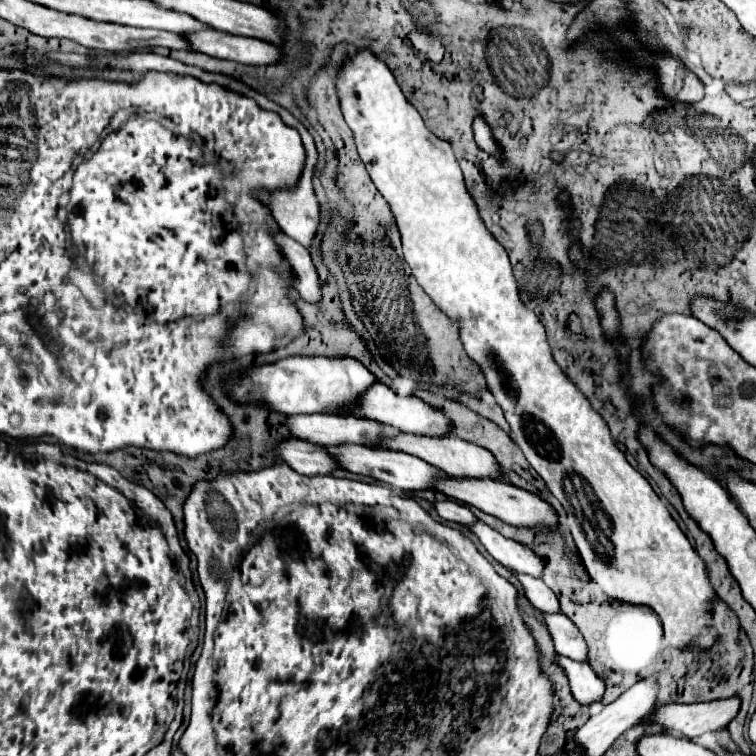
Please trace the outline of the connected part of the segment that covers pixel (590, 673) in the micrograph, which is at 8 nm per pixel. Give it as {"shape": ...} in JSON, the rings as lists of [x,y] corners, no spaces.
{"shape":[[[558,656],[558,664],[566,670],[572,694],[580,704],[590,706],[590,704],[602,700],[602,696],[606,692],[606,684],[602,684],[602,680],[598,680],[598,674],[590,668],[590,664],[580,664],[580,662],[568,660],[564,656]]]}

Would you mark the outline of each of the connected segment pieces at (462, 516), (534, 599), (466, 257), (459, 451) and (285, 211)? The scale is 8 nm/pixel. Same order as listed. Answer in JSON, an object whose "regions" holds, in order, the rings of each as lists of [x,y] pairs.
{"regions":[[[[452,500],[436,502],[436,510],[438,510],[438,514],[440,514],[444,520],[458,522],[458,524],[462,524],[462,526],[470,526],[470,524],[474,524],[474,520],[478,520],[466,506],[462,506],[462,504],[458,504],[458,502],[452,502]]],[[[516,574],[516,576],[522,582],[524,592],[528,600],[534,604],[534,608],[538,608],[540,612],[560,612],[558,596],[554,596],[554,592],[550,592],[550,588],[546,588],[542,580],[526,576],[526,574]]],[[[368,50],[352,56],[350,64],[344,66],[338,94],[358,154],[394,214],[402,236],[404,260],[432,302],[458,324],[460,342],[470,360],[478,364],[486,380],[486,390],[504,410],[512,440],[568,512],[572,538],[590,576],[610,598],[626,604],[650,606],[660,616],[664,636],[674,648],[684,648],[690,642],[708,648],[712,644],[712,634],[716,634],[710,616],[710,602],[716,592],[708,580],[704,560],[696,554],[648,480],[634,470],[618,450],[610,436],[610,428],[606,428],[606,420],[590,408],[590,400],[578,392],[578,386],[556,364],[542,322],[522,302],[506,250],[494,240],[486,224],[482,224],[482,216],[464,184],[452,146],[424,126],[422,116],[404,98],[388,66]]],[[[398,432],[392,438],[386,438],[382,442],[386,448],[390,450],[400,450],[406,454],[412,454],[428,464],[434,464],[436,468],[440,468],[442,472],[446,472],[448,476],[454,478],[490,478],[490,480],[502,480],[504,472],[498,466],[498,460],[492,452],[486,452],[486,448],[478,448],[476,444],[470,444],[466,440],[460,440],[458,436],[448,436],[448,438],[426,438],[426,436],[412,436],[412,434],[404,434]]],[[[304,174],[302,182],[292,192],[262,192],[260,200],[270,206],[274,220],[282,228],[282,232],[304,248],[310,248],[318,236],[320,224],[320,204],[314,192],[312,176]]]]}

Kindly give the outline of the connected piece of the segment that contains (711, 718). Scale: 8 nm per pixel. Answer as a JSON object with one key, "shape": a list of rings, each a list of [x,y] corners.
{"shape":[[[740,696],[726,700],[696,702],[696,704],[668,704],[656,706],[644,720],[656,722],[670,734],[682,734],[686,738],[698,738],[704,732],[716,732],[726,728],[740,710]]]}

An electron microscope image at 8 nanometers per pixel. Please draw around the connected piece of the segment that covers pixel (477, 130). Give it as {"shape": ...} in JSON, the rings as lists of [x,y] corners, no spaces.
{"shape":[[[476,114],[476,116],[474,116],[472,130],[474,130],[474,140],[476,140],[476,144],[478,144],[484,152],[488,152],[490,156],[496,156],[498,160],[504,160],[504,148],[502,148],[502,144],[494,138],[492,126],[486,122],[486,118],[484,118],[482,114]]]}

